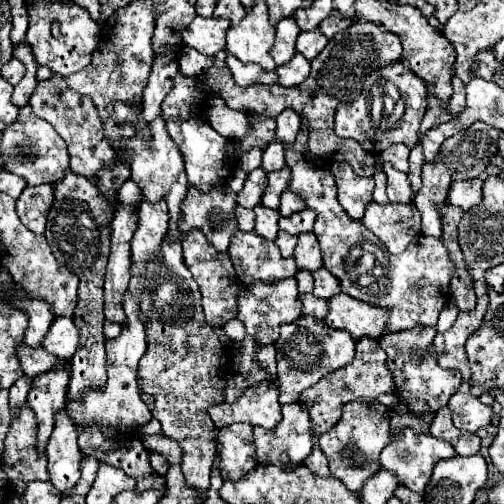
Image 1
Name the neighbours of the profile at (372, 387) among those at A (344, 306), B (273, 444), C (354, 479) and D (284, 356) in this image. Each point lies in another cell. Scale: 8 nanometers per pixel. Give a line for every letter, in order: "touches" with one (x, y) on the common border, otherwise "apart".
A: touches (367, 337)
B: touches (309, 430)
C: touches (333, 426)
D: touches (330, 372)

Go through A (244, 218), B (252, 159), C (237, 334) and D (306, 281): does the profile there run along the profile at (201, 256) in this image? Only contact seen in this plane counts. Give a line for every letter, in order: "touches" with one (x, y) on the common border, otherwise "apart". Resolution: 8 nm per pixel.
A: apart
B: apart
C: touches (227, 322)
D: apart

